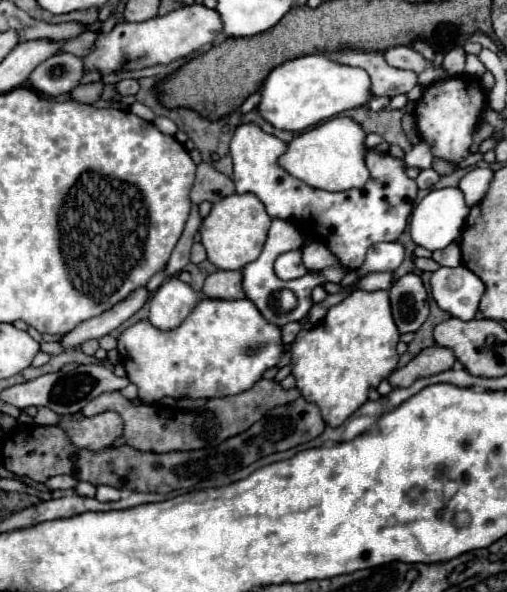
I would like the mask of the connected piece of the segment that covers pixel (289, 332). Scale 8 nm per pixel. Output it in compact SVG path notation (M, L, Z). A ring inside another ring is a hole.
M291 322L291 324L285 324L283 328L281 328L281 340L283 340L283 344L291 344L293 342L293 338L297 336L297 332L301 330L301 324L297 324L297 322Z

